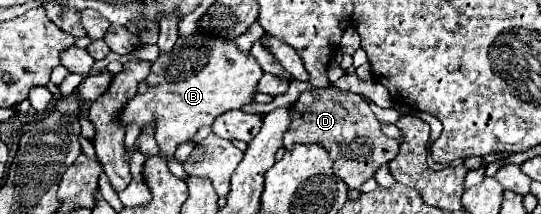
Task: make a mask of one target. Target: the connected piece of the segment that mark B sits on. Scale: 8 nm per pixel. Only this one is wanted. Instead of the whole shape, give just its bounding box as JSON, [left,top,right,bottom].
[121,32,263,158]

